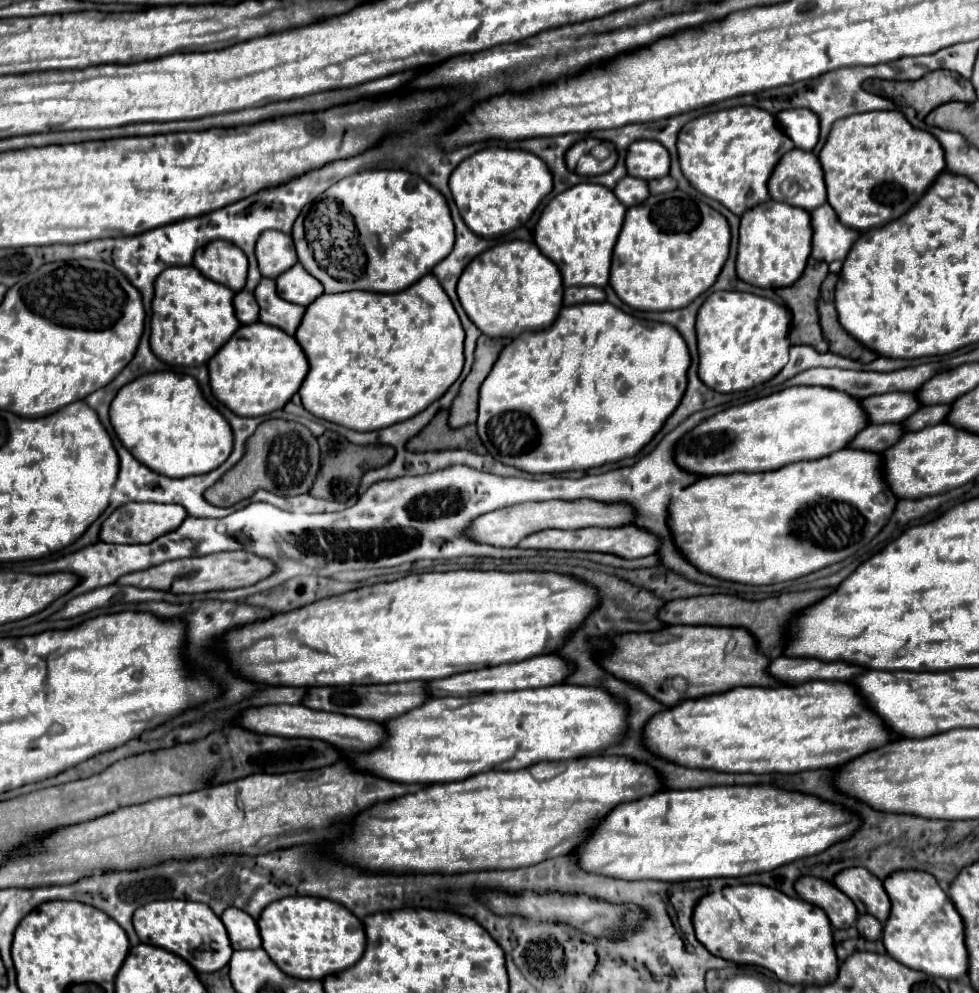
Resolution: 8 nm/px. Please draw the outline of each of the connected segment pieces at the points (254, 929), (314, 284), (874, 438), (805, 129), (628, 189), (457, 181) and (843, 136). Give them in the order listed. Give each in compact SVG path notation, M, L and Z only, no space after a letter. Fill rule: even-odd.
M226 909L222 921L234 949L256 949L262 945L256 919L252 919L248 913L242 913L240 909Z
M296 263L292 269L276 277L276 287L278 287L280 297L284 297L290 303L304 305L304 307L310 305L324 291L320 281L316 281L310 273L306 273L300 263Z
M866 425L850 443L848 449L882 453L888 445L894 445L902 437L904 429L900 425Z
M784 109L774 115L776 123L798 149L814 149L818 141L818 117L810 109Z
M626 175L616 183L614 195L620 199L624 207L632 207L632 205L638 205L640 201L646 201L650 193L648 193L648 183L644 179Z
M488 147L464 159L450 175L450 191L464 223L480 237L494 239L522 227L546 193L552 191L552 173L530 151Z
M870 111L836 121L818 157L826 177L828 203L836 209L836 215L844 225L862 233L904 215L946 167L944 151L940 149L936 137L928 131L912 127L900 111Z

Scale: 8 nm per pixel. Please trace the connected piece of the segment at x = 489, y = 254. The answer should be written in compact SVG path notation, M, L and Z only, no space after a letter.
M504 241L500 245L494 245L480 253L480 257L474 257L468 267L464 267L464 273L460 275L458 281L458 297L462 303L462 309L470 317L470 321L488 337L516 337L522 331L536 331L536 329L546 329L552 325L560 311L562 303L562 277L556 265L548 261L540 253L540 249L530 243L530 241Z

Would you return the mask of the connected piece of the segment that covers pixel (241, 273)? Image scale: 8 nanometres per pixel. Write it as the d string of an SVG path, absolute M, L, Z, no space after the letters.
M216 239L194 253L194 267L208 279L226 285L232 291L242 291L246 283L248 259L244 251L230 241Z

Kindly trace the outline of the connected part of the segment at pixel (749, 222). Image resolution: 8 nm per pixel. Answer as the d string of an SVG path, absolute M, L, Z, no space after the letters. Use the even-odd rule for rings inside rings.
M766 201L748 209L740 217L740 243L736 259L738 277L756 287L790 287L794 281L800 279L810 257L810 231L810 213L800 207L784 205L778 201Z

